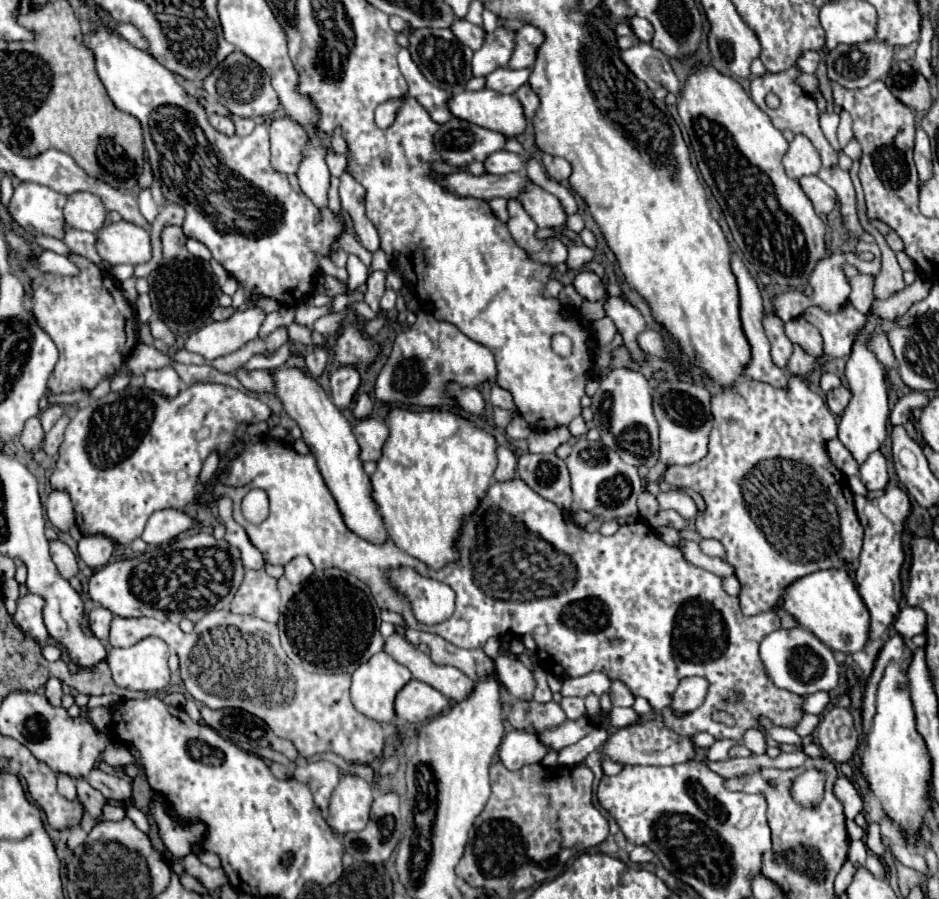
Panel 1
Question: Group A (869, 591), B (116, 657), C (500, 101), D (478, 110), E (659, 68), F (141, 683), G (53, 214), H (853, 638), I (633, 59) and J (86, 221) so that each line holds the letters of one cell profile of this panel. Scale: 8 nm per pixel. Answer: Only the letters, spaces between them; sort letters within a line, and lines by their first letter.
A
B F
C D
E I
G
H
J

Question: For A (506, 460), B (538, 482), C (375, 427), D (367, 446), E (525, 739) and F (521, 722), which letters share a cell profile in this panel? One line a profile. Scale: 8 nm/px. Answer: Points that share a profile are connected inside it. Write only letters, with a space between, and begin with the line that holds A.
A
B
C D
E
F

